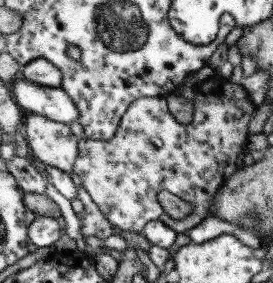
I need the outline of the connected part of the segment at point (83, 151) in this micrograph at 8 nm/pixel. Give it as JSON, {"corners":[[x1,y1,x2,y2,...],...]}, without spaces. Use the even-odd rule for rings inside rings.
{"corners":[[214,73,193,86,188,96,193,104,193,120,190,124,178,124,173,119,164,97,145,97,129,104,109,141,85,138,77,141,78,154,72,172,79,176,85,192,113,228,141,234,147,222,161,221,175,233,185,233,206,217,205,210,211,202,211,196,231,174,237,172,237,154,245,147,248,138,247,126,256,108,243,86],[160,189,190,202,192,212,178,220,168,217,157,201,156,196]]}

